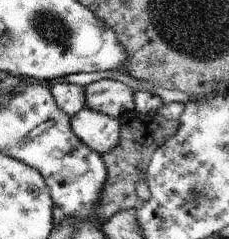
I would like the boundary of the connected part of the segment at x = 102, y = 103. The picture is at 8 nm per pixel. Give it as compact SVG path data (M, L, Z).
M101 79L88 84L85 107L123 121L136 108L135 92L120 81Z

